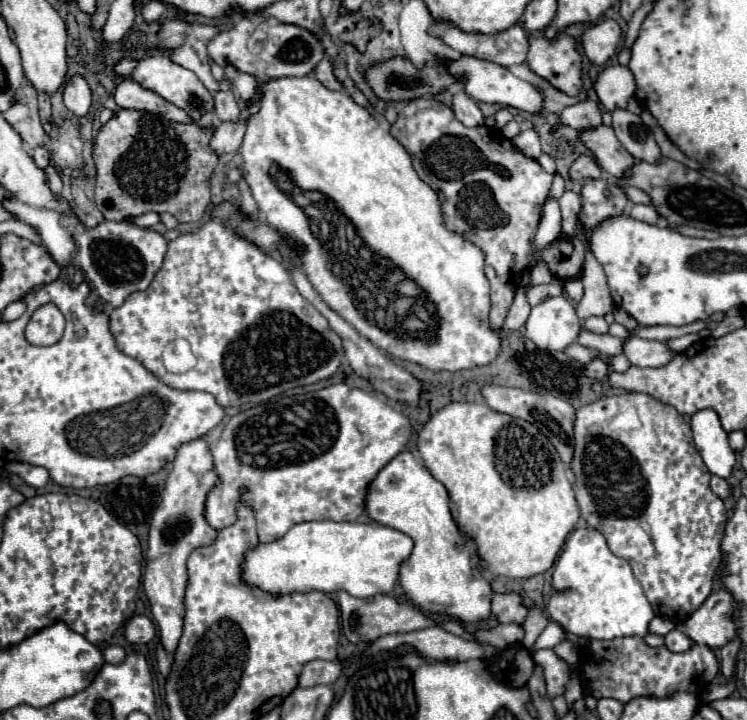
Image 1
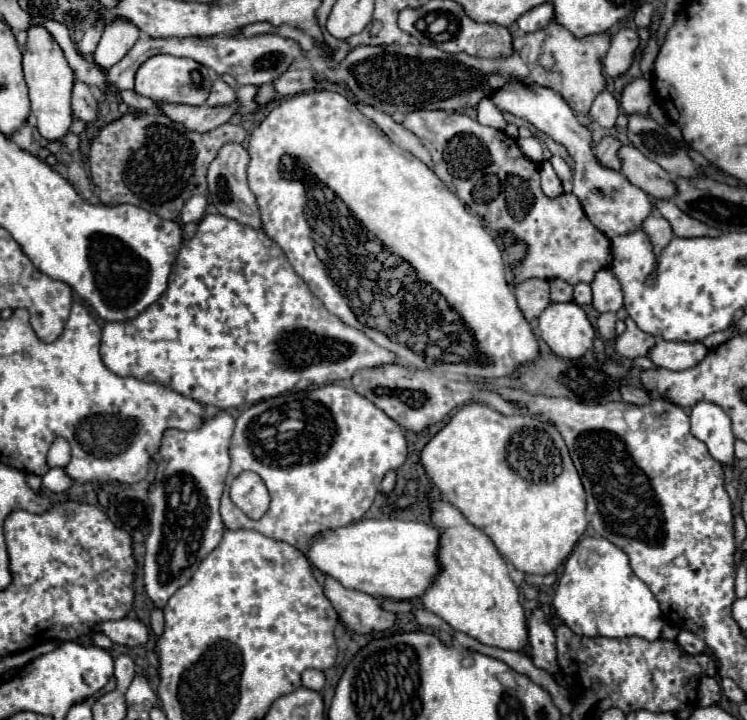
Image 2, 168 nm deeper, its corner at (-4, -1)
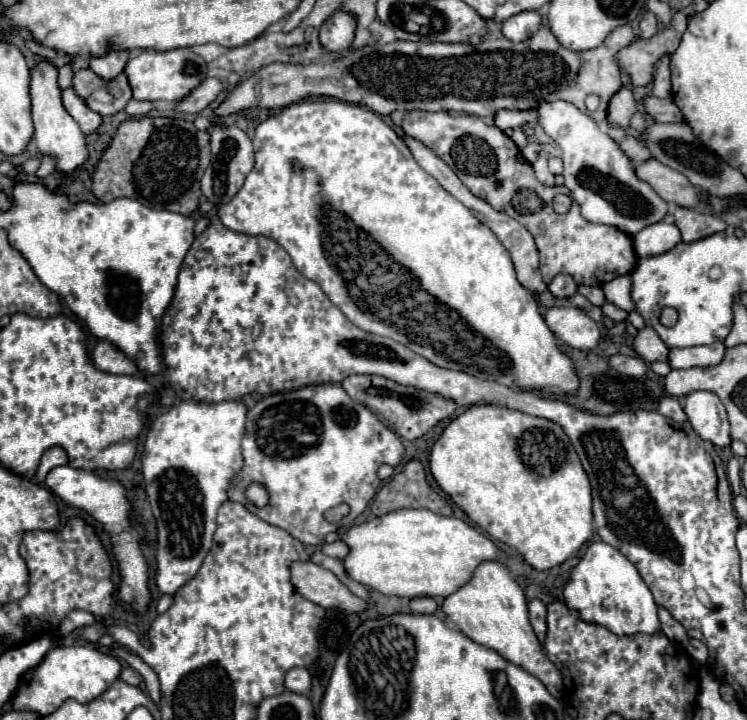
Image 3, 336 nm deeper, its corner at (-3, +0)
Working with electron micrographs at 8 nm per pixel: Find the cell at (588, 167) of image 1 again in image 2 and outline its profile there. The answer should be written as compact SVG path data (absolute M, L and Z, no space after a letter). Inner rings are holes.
M611 135L603 137L599 145L595 145L595 155L597 159L603 163L603 167L611 167L611 169L621 169L621 159L617 155L617 151L623 147L623 143Z

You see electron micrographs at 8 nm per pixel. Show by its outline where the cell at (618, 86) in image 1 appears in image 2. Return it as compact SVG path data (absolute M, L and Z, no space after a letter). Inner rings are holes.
M635 79L629 83L621 95L621 107L629 115L649 115L649 107L653 103L653 89L647 79Z

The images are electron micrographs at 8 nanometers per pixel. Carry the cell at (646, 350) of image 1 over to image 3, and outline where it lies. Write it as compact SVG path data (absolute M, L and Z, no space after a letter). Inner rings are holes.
M714 342L708 346L690 346L690 348L672 348L668 364L670 368L694 368L694 366L714 366L724 356L724 344Z

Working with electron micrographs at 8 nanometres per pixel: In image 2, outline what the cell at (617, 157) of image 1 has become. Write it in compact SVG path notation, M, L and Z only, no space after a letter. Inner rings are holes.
M623 145L619 149L623 161L621 173L639 189L647 191L653 199L673 199L677 195L677 185L673 175L663 171L655 161L647 159L639 149Z

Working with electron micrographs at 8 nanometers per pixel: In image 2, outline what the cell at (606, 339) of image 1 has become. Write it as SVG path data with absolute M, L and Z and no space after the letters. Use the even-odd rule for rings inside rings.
M629 316L624 322L627 323L627 329L625 329L625 333L621 337L617 337L617 343L615 343L617 355L625 357L625 359L647 357L651 347L655 345L655 337L643 333Z

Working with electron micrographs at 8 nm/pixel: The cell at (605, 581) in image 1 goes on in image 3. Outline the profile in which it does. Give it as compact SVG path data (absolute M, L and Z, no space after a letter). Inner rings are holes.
M592 542L580 562L572 568L564 586L564 602L570 610L576 610L584 622L598 624L610 632L622 634L658 634L658 606L652 592L644 584L636 566L614 546L606 542Z

